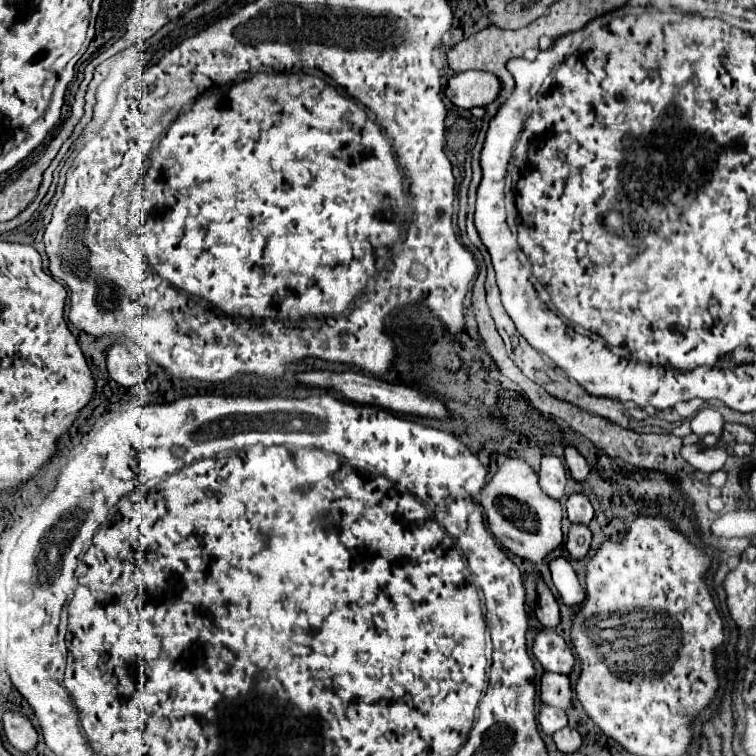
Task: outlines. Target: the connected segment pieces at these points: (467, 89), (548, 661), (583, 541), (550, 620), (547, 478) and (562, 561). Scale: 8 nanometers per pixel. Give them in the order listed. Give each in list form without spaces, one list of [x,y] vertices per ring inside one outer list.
[[[464,71],[448,79],[444,95],[446,99],[462,109],[486,107],[500,93],[500,81],[492,73],[484,71]]]
[[[542,629],[536,633],[532,653],[544,667],[544,671],[570,675],[574,667],[574,655],[566,641],[554,629]]]
[[[570,525],[568,527],[566,549],[572,559],[582,559],[590,549],[590,541],[592,541],[592,533],[586,525]]]
[[[540,577],[536,581],[538,587],[538,603],[536,603],[536,617],[544,627],[556,627],[560,621],[560,613],[558,613],[558,603],[552,595],[552,591],[548,589],[548,585],[544,583],[544,579]]]
[[[544,455],[542,457],[542,467],[540,467],[540,485],[542,489],[554,497],[560,499],[564,495],[564,487],[566,487],[566,469],[562,465],[562,461],[556,455]]]
[[[564,555],[556,557],[550,563],[550,573],[552,573],[552,581],[566,605],[580,605],[580,601],[584,601],[584,591],[578,583],[578,577]]]

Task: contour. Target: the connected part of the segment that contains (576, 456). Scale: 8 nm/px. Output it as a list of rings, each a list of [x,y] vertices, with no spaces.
[[[566,445],[564,447],[564,457],[566,457],[566,465],[568,465],[572,477],[576,481],[584,481],[588,477],[588,473],[590,473],[590,467],[588,467],[586,459],[580,455],[580,451],[576,447],[572,447],[572,445]]]

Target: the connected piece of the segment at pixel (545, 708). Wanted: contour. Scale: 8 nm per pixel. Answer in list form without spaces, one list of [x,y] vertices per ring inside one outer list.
[[[542,705],[540,707],[540,713],[538,713],[538,723],[540,723],[540,729],[548,735],[552,735],[556,729],[562,729],[566,727],[566,713],[562,709],[556,709],[556,707],[550,707],[550,705]]]

